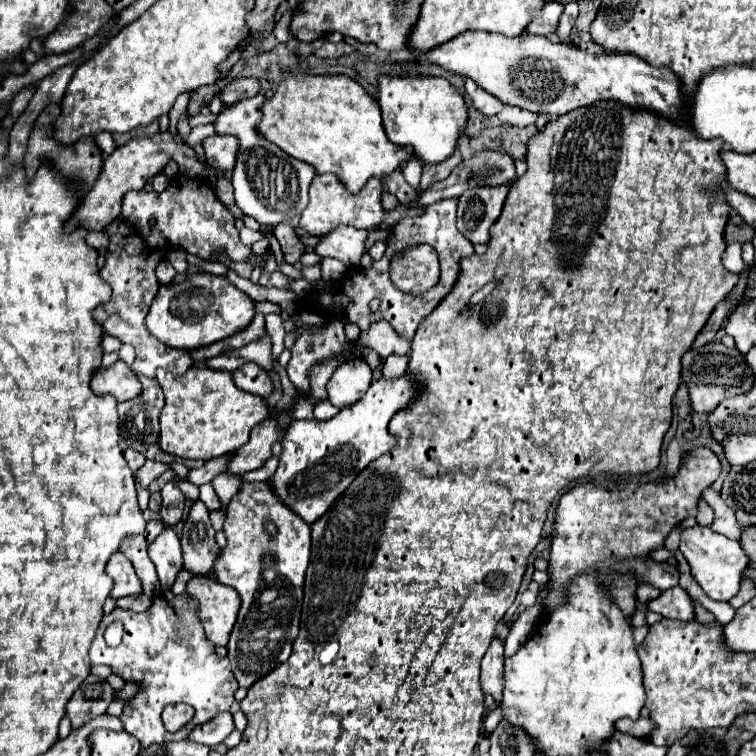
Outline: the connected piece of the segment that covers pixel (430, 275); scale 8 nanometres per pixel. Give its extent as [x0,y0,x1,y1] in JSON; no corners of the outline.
[391,244,439,294]

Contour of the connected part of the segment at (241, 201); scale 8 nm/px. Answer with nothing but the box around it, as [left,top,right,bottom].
[215,94,315,226]

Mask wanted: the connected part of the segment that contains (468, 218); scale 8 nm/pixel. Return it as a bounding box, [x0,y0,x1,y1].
[457,182,511,244]

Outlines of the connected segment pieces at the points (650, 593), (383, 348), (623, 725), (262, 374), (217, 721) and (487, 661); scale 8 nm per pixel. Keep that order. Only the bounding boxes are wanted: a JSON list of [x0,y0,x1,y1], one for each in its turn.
[[637,582,661,604],[361,322,411,358],[617,718,655,738],[233,362,273,398],[189,712,235,746],[481,638,503,704]]

